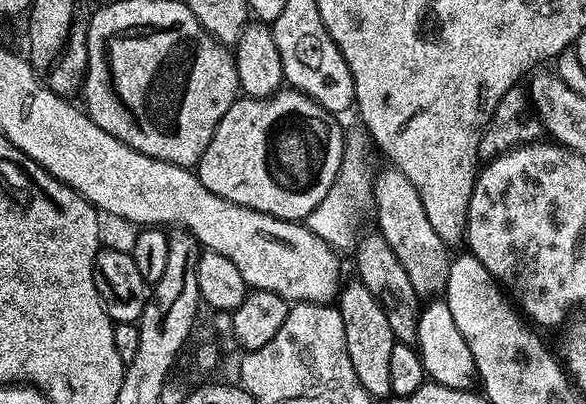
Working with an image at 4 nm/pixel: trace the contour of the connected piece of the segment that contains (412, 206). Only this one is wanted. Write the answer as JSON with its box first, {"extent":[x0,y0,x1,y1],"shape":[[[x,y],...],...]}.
{"extent":[372,166,452,293],"shape":[[[393,166],[385,167],[378,173],[373,173],[372,176],[372,197],[374,196],[374,204],[378,207],[377,231],[381,232],[383,238],[388,242],[388,246],[392,246],[396,258],[400,258],[400,266],[404,266],[404,270],[408,270],[408,278],[412,278],[412,286],[418,293],[441,293],[445,289],[448,278],[452,259],[451,249],[442,241],[440,234],[436,234],[436,230],[432,230],[432,222],[428,222],[428,214],[424,214],[424,202],[420,202],[420,194],[416,194],[416,186],[412,186],[412,182],[408,182],[408,178],[404,178],[400,169]]]}

